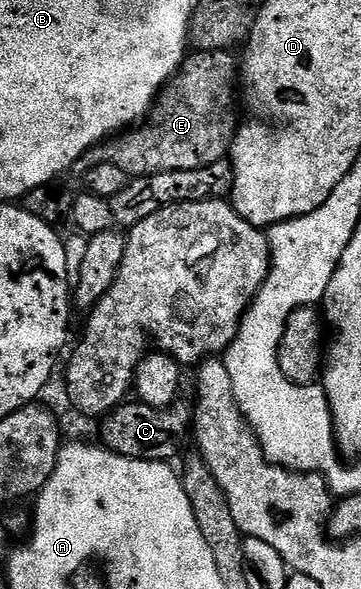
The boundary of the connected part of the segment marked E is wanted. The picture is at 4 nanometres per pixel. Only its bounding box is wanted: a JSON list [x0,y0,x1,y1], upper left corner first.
[73,51,240,179]

